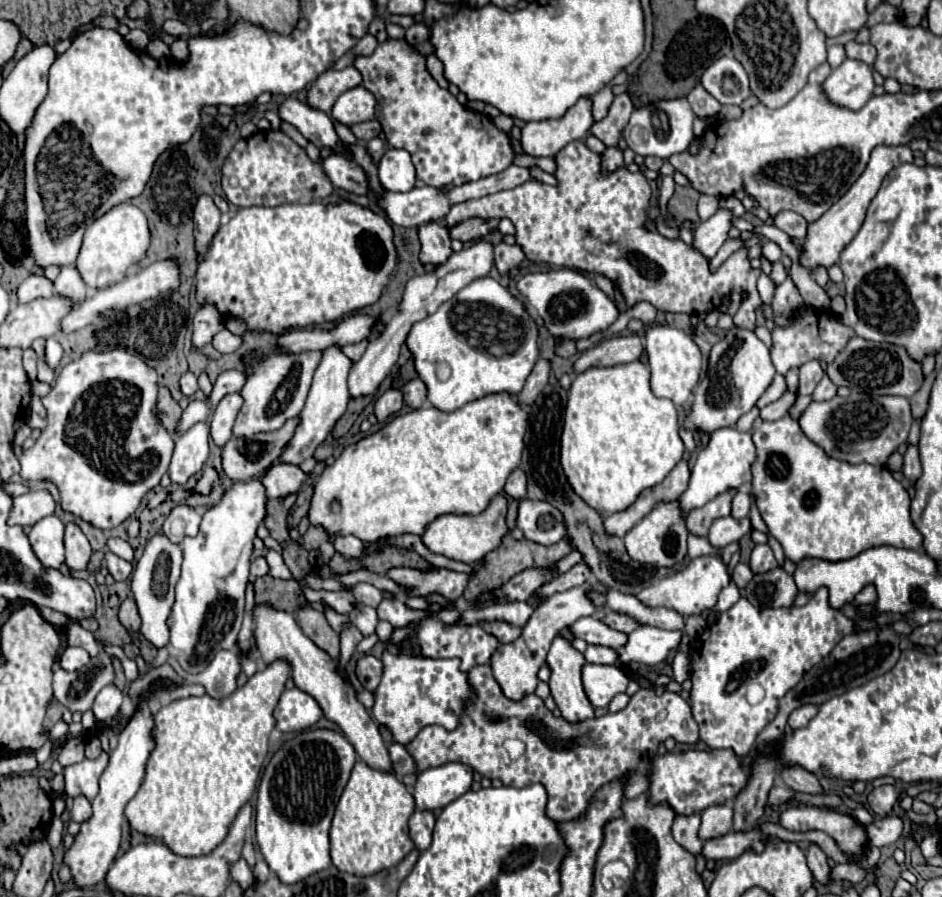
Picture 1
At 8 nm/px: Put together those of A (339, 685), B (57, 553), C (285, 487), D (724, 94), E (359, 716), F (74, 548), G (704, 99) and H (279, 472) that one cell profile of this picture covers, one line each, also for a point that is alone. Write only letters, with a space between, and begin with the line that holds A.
A E
B
C H
D
F
G

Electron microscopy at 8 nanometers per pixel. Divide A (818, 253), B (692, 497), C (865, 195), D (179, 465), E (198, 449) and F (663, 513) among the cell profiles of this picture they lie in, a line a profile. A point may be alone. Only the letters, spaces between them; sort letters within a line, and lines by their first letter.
A C
B
D E
F

